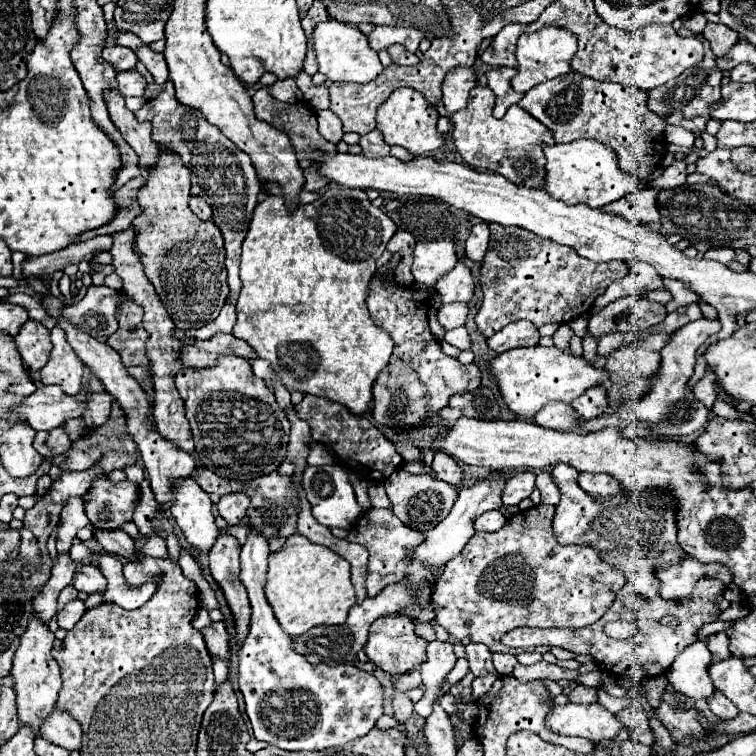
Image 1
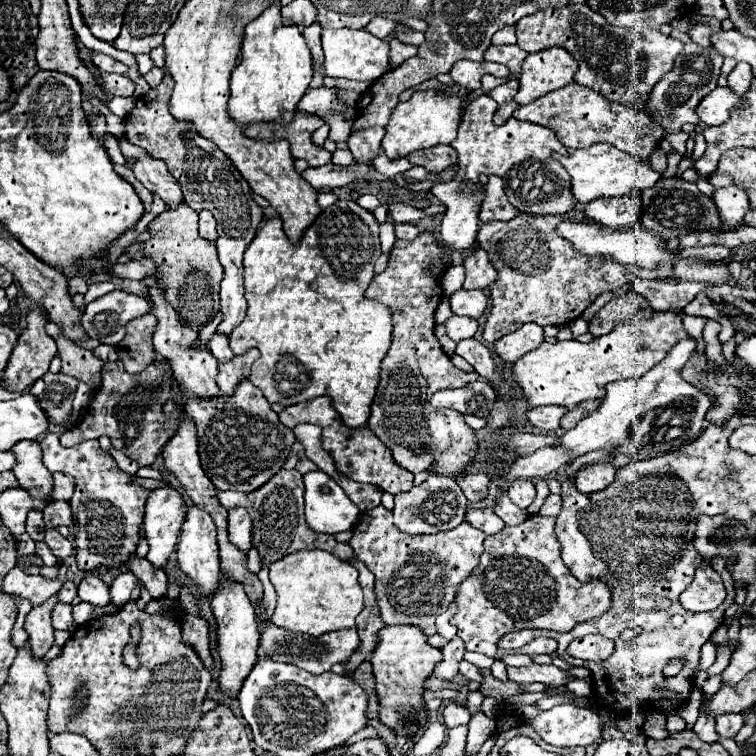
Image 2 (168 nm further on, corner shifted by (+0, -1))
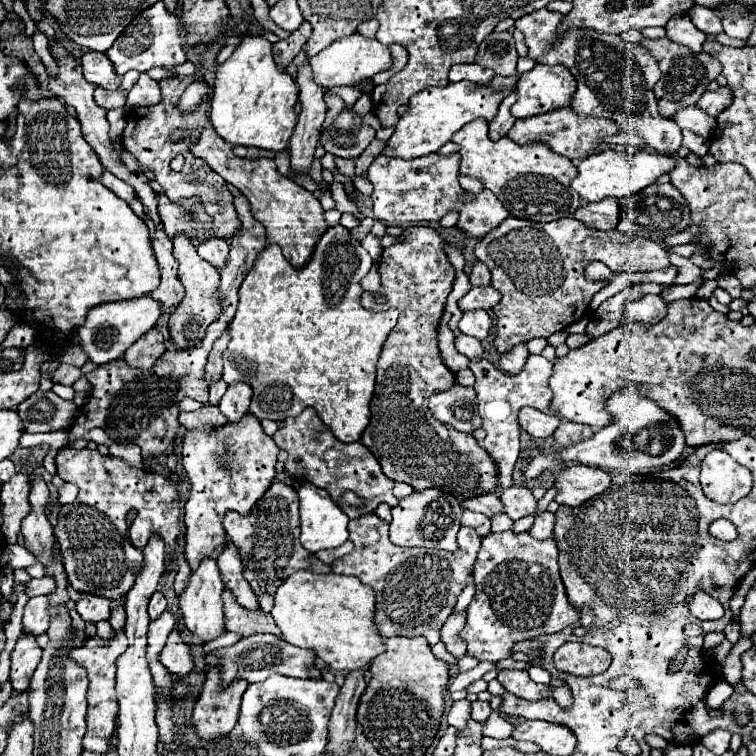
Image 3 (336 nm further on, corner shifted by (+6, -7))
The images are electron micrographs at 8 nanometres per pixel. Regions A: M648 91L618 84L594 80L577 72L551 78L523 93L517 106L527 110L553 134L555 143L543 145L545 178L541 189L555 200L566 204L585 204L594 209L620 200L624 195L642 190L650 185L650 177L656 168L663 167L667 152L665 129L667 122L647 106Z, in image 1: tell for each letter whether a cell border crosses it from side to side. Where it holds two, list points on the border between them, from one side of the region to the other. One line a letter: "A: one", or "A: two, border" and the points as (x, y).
A: two, border (555, 143), (579, 137), (596, 139), (616, 155), (618, 166), (623, 171), (649, 180)

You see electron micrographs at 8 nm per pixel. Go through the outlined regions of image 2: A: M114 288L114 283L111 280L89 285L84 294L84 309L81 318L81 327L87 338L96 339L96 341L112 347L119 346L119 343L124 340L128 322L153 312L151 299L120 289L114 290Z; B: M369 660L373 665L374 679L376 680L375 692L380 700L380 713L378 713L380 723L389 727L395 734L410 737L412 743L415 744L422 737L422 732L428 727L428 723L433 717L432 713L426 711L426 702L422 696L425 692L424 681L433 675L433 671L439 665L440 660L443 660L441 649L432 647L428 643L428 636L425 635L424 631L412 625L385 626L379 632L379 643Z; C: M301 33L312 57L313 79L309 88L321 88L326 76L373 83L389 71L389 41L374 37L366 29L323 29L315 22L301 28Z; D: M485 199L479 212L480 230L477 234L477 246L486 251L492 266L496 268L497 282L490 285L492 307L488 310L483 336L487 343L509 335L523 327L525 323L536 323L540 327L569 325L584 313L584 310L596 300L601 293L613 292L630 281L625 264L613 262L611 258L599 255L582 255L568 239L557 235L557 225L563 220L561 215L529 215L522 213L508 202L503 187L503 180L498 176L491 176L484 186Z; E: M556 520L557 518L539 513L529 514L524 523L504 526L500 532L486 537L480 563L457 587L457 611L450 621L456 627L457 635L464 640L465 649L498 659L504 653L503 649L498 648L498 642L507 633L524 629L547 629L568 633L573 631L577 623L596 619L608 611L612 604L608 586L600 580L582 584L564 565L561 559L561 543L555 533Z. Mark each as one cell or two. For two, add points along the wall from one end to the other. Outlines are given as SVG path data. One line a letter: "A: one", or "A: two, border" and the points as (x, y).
A: two, border (113, 290), (106, 291), (98, 296), (85, 308)
B: one
C: two, border (323, 29), (320, 32), (320, 45), (323, 68), (326, 75)
D: two, border (521, 212), (509, 220), (489, 220), (481, 224)
E: one

